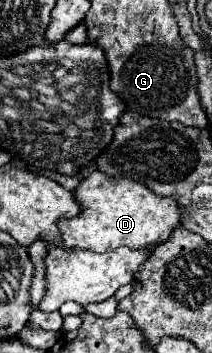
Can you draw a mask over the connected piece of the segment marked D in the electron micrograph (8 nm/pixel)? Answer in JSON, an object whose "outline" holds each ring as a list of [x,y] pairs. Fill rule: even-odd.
{"outline":[[[101,172],[89,174],[75,188],[75,200],[81,202],[81,212],[75,218],[63,218],[57,222],[61,232],[59,246],[79,248],[89,252],[111,252],[119,246],[145,248],[149,244],[165,242],[179,226],[177,204],[169,198],[153,194],[149,188],[127,178],[113,178]]]}

